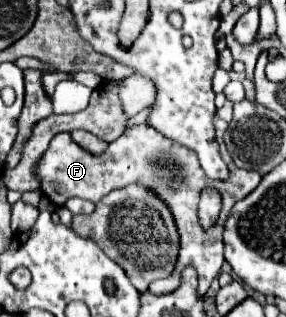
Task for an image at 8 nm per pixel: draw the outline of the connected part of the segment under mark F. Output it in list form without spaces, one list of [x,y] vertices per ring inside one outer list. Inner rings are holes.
[[[218,116],[214,118],[214,130],[216,130],[216,142],[220,144],[220,156],[222,160],[228,164],[230,176],[228,180],[210,180],[206,178],[206,174],[200,168],[200,162],[196,158],[196,152],[188,150],[186,146],[180,146],[178,142],[170,142],[166,140],[162,134],[158,134],[152,126],[148,124],[136,124],[130,130],[126,130],[122,136],[114,142],[108,144],[107,151],[103,156],[90,154],[88,150],[82,150],[68,132],[60,132],[56,134],[56,138],[50,142],[50,148],[46,150],[46,154],[42,156],[40,164],[38,164],[38,176],[42,180],[42,190],[46,194],[46,198],[54,204],[54,206],[64,206],[68,198],[86,198],[90,202],[100,202],[106,194],[110,194],[112,190],[130,186],[130,184],[140,184],[152,192],[156,192],[162,202],[170,208],[172,218],[176,218],[176,228],[180,234],[180,252],[178,252],[178,262],[176,268],[172,272],[170,278],[166,280],[156,280],[150,284],[150,290],[154,294],[168,294],[174,292],[178,282],[180,282],[180,272],[184,266],[192,264],[198,270],[200,276],[200,286],[198,286],[198,298],[204,298],[210,282],[220,274],[220,268],[224,264],[224,244],[222,244],[222,232],[224,232],[224,222],[230,214],[230,208],[234,206],[236,200],[242,200],[244,196],[248,196],[248,192],[252,192],[258,182],[260,182],[260,174],[254,170],[240,170],[234,166],[224,142],[222,142],[222,134],[228,128],[228,122],[220,120]],[[206,186],[214,186],[220,194],[222,194],[222,212],[218,218],[218,224],[212,226],[210,230],[202,230],[198,224],[198,200],[200,200],[200,192]]]

